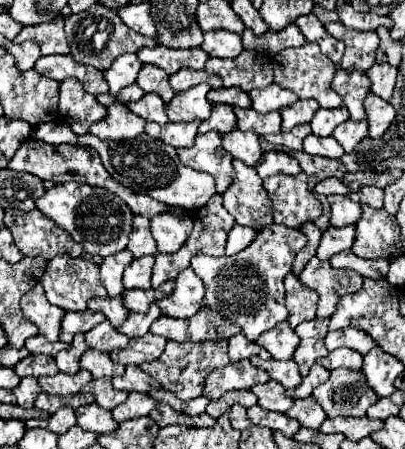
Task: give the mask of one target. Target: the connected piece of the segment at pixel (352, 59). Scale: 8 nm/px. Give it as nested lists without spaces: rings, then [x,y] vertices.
[[[341,22],[335,24],[325,24],[327,32],[339,40],[345,42],[345,56],[341,62],[341,70],[351,72],[359,70],[365,72],[371,68],[375,60],[375,50],[379,46],[379,36],[377,32],[359,32],[359,30],[349,30]]]

